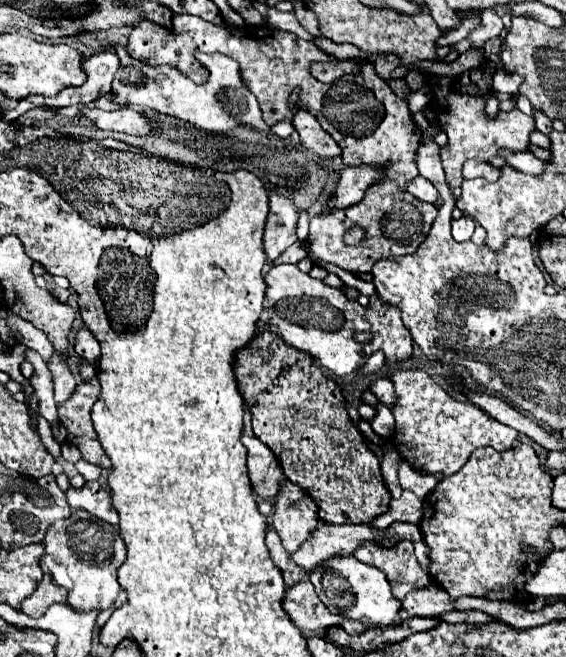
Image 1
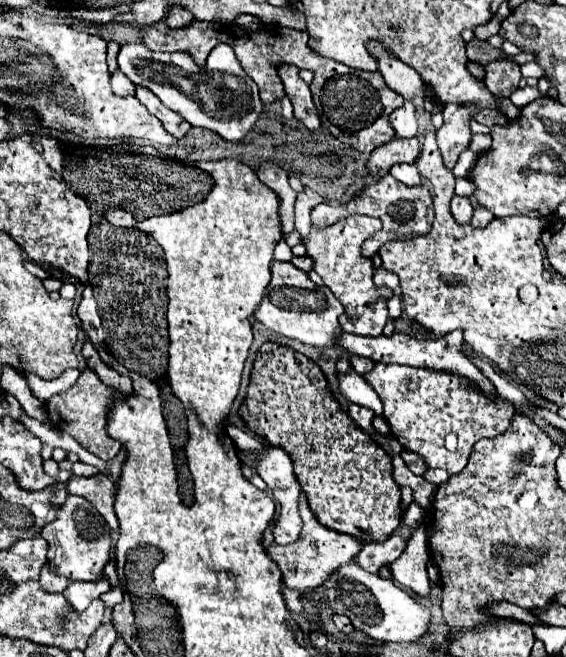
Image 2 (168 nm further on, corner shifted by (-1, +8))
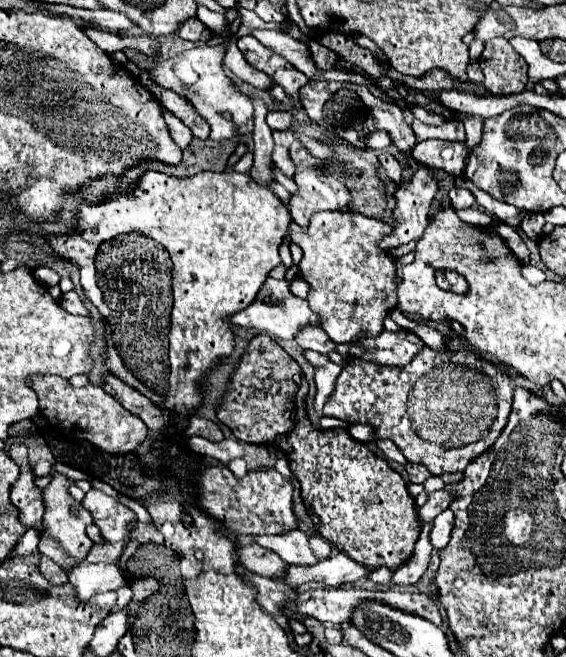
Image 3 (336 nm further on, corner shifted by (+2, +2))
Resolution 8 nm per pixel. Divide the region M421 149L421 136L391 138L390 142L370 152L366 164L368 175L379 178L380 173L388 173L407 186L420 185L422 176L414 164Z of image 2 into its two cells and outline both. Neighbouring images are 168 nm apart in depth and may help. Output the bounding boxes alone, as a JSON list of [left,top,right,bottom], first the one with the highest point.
[[366,136,421,178],[388,164,422,186]]

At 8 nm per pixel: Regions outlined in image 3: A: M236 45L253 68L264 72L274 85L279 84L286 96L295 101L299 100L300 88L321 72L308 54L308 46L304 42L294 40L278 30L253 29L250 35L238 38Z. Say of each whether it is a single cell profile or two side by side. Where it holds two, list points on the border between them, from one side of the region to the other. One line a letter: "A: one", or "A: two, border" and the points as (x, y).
A: two, border (250, 34), (291, 62), (308, 79)

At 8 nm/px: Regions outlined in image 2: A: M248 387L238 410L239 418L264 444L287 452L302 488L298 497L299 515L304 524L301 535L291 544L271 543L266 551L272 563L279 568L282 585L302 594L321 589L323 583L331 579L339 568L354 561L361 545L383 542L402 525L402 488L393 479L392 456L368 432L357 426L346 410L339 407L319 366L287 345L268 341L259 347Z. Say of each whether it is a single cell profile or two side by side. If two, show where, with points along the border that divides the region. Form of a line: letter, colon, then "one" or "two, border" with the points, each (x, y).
A: two, border (303, 491), (308, 507), (322, 525), (344, 534), (352, 535), (363, 543)

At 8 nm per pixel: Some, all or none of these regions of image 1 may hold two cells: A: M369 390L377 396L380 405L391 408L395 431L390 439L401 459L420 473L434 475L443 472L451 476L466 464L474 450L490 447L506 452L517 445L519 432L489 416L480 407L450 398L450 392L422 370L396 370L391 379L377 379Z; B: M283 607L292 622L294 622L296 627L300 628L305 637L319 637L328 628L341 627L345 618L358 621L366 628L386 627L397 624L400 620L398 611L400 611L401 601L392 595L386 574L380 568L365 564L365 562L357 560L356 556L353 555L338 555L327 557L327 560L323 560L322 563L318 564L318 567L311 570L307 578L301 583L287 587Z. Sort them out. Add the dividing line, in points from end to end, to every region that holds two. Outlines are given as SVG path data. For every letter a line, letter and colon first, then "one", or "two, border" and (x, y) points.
A: two, border (391, 379), (397, 396), (395, 404), (391, 409)
B: two, border (307, 577), (319, 599), (331, 611), (345, 617)

